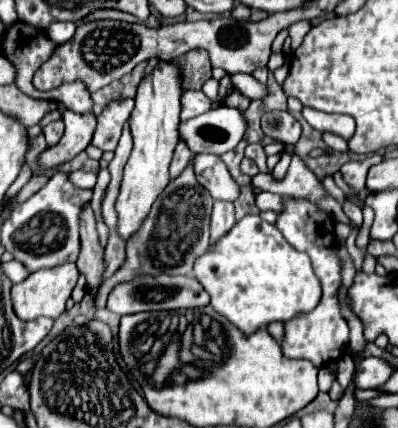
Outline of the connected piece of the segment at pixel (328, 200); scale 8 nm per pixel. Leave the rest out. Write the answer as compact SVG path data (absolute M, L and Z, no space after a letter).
M298 154L292 155L284 180L277 181L271 174L259 172L252 177L252 185L262 188L262 191L286 194L286 196L292 196L292 198L308 198L308 200L316 202L322 210L326 210L334 220L354 226L344 216L340 204L324 190L322 182L314 176L314 172L306 166L306 162Z

